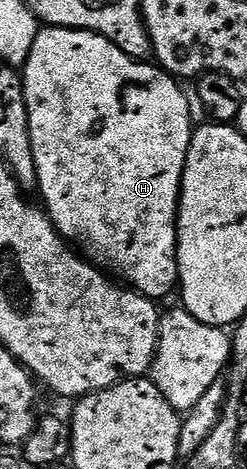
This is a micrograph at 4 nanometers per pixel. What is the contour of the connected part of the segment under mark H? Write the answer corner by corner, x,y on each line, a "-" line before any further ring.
53,26
43,27
39,31
32,45
30,57
24,65
22,85
28,106
32,158
36,158
38,192
40,197
42,196
41,203
44,205
46,215
54,224
54,229
91,264
113,274
119,281
129,285
133,291
149,296
155,302
162,302
173,288
175,291
179,287
178,197
182,191
182,171
186,165
186,155
192,135
188,99
185,98
183,85
169,72
163,72
153,63
133,60
128,54
124,54
124,50
116,47
109,36
99,36
96,32
87,32
80,28

